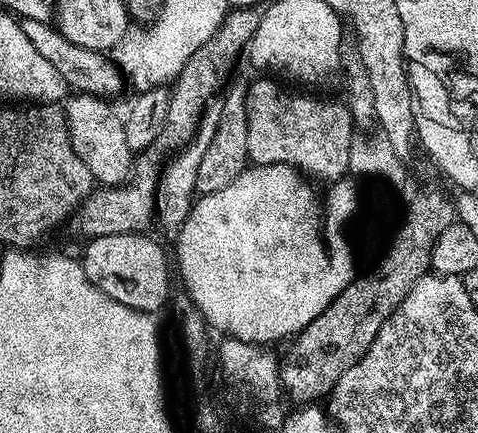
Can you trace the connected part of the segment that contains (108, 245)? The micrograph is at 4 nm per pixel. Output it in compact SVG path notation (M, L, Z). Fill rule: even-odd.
M145 233L136 234L99 234L97 238L89 239L85 243L86 251L80 254L80 261L86 278L100 292L107 294L112 300L124 304L128 308L136 308L145 314L157 315L158 309L162 305L169 303L172 298L172 289L170 290L170 274L172 278L172 268L166 264L166 256L161 248L157 246L150 238L145 238Z

